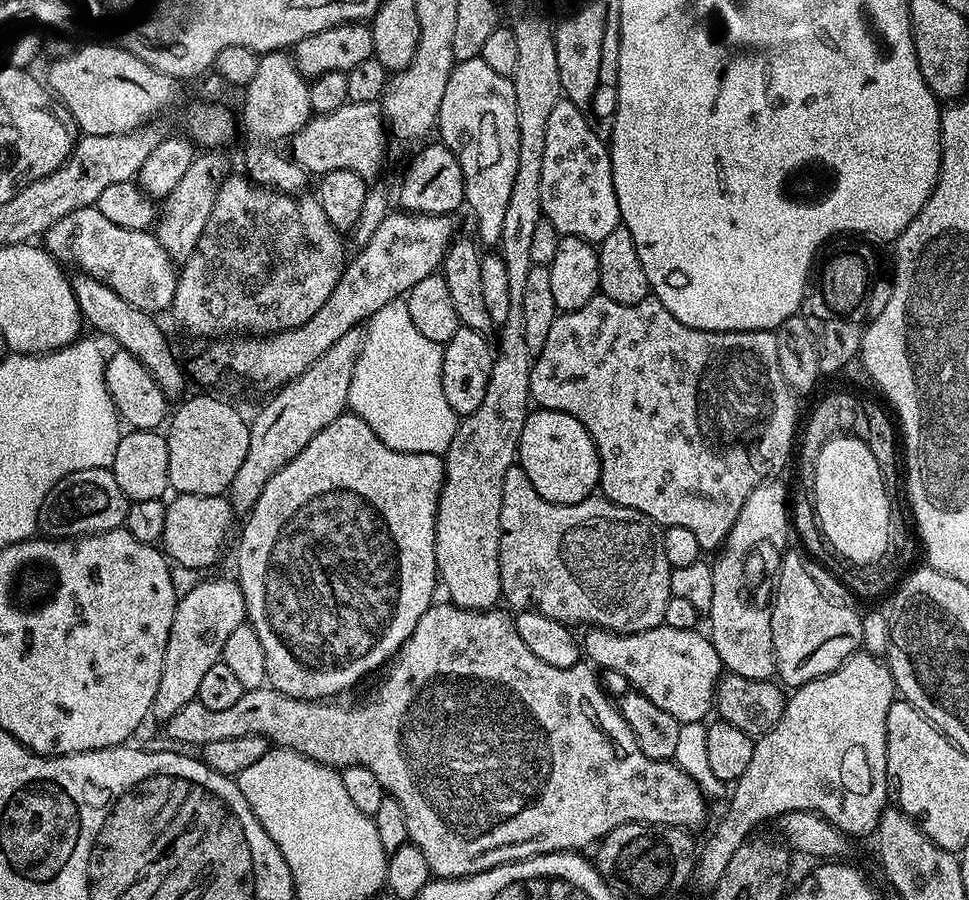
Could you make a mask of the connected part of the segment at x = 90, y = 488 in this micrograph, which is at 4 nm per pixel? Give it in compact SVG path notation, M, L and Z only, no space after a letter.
M109 469L78 470L61 478L50 494L46 494L36 522L39 531L48 538L93 536L121 527L127 518L129 503L128 495Z

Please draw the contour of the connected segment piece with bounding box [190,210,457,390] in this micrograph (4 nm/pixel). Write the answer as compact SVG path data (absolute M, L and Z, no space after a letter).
M403 210L389 211L388 216L382 218L382 226L378 226L378 230L374 230L374 238L370 238L370 242L362 245L359 249L360 253L353 260L351 257L345 263L344 273L340 276L334 294L330 294L330 298L323 304L322 310L318 310L318 314L314 314L314 318L310 318L310 322L302 322L302 326L291 328L285 332L273 332L263 338L256 334L244 334L239 338L213 339L207 343L210 345L193 358L192 368L190 364L191 379L193 376L200 384L216 384L219 382L220 376L226 375L227 372L233 372L238 379L249 380L256 388L272 388L271 390L283 388L294 378L302 375L314 362L318 362L318 358L322 358L322 354L326 354L326 350L330 350L330 346L334 346L334 342L338 342L338 338L342 338L342 334L346 334L351 328L360 328L374 314L378 314L378 310L382 310L382 306L401 299L410 289L418 286L418 282L422 282L422 278L433 275L443 265L444 255L457 235L455 233L456 224L452 220L455 219L451 215L427 216Z

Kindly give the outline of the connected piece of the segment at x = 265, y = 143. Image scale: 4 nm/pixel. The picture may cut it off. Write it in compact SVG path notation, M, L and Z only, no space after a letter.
M287 51L266 52L261 55L258 62L258 74L250 78L248 87L243 89L244 96L244 120L242 116L242 128L252 135L252 149L248 152L248 169L247 175L253 184L262 188L274 188L277 192L287 192L289 194L300 194L305 191L304 188L310 180L309 173L305 172L295 160L287 155L279 156L276 148L272 145L272 140L280 139L287 141L302 126L306 126L312 119L314 113L310 106L310 90L308 89L309 81L298 70L295 59Z

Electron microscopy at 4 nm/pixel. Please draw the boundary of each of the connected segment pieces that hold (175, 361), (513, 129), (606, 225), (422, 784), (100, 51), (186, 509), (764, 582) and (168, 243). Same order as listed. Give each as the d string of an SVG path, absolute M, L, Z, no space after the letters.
M76 274L71 277L72 289L74 290L74 298L80 307L81 317L85 321L88 320L100 332L105 332L108 336L113 336L117 340L119 347L125 352L129 352L132 356L136 356L140 362L148 370L160 389L164 391L165 396L169 398L180 398L185 395L184 392L184 376L186 380L186 368L180 365L178 357L172 353L172 348L168 345L168 340L164 337L164 332L160 329L160 324L155 315L151 312L143 312L134 306L130 306L130 302L126 302L126 298L118 298L118 294L114 294L114 290L110 290L110 286L105 284L102 280L96 280L93 276L86 276L83 274Z
M479 58L474 60L462 60L457 63L450 74L450 82L446 82L446 94L442 94L442 106L438 110L438 125L439 139L448 149L454 154L454 158L458 158L458 166L462 166L462 178L464 179L464 204L467 207L472 207L472 212L476 215L476 232L479 243L499 245L502 238L502 220L505 217L506 206L510 199L510 190L513 189L514 176L518 171L518 102L516 101L516 91L512 85L511 79L502 74L497 74L492 67L486 66L486 62Z
M561 98L558 106L554 106L554 111L550 114L550 119L546 125L546 150L542 154L541 210L543 212L543 219L550 221L554 226L554 230L558 230L561 236L577 236L588 241L593 246L599 246L606 238L606 234L610 234L610 230L619 228L622 224L620 211L618 210L618 198L614 194L612 154L609 145L602 138L598 138L598 134L594 134L594 130L590 130L590 122L586 122L582 110L578 110L578 106L574 106L567 98Z
M451 602L433 603L432 607L426 610L426 614L422 614L414 634L391 661L387 669L388 677L381 682L380 689L372 696L372 701L361 708L339 708L336 702L295 700L271 686L249 688L244 691L242 698L238 698L238 702L234 702L230 710L209 710L198 702L182 706L182 710L178 710L178 714L174 714L166 722L168 736L180 744L197 746L217 744L223 740L243 736L265 736L277 748L291 748L306 758L337 770L350 766L362 766L370 770L370 774L374 774L374 778L378 778L378 782L384 787L385 793L394 797L398 806L402 806L402 814L406 814L409 841L418 846L418 850L422 850L429 873L441 880L458 880L461 876L473 876L502 866L506 863L504 856L484 855L495 848L504 848L510 844L528 844L527 855L541 856L551 852L584 850L587 844L595 845L603 840L604 835L610 830L623 824L669 824L675 828L696 830L696 827L707 818L708 808L704 805L706 796L694 778L671 759L655 760L641 750L636 730L629 723L629 717L616 704L617 709L608 701L603 686L596 681L595 674L591 672L593 669L587 663L581 662L569 668L546 666L546 662L542 662L542 658L538 658L538 654L534 654L534 650L530 650L530 646L526 646L522 638L518 638L515 619L507 611L498 611L460 608Z
M81 43L68 56L57 56L48 68L47 87L72 115L83 135L126 134L149 123L176 96L177 81L154 70L133 52L109 44Z
M182 492L171 498L173 500L166 504L165 524L158 539L162 551L172 564L205 570L220 556L220 547L234 519L232 506L223 495L199 496Z
M772 478L760 484L746 498L737 520L732 522L732 529L723 537L724 549L720 557L714 560L716 585L714 586L714 602L707 615L712 619L710 639L718 650L721 665L729 673L742 678L754 680L772 680L776 672L776 655L774 650L768 652L768 632L772 629L772 598L776 573L780 570L780 561L789 547L790 536L790 504L784 501L784 488L779 479Z
M220 150L201 151L194 162L190 162L190 170L186 170L186 175L178 181L178 186L174 186L174 190L163 197L162 211L154 225L154 235L173 262L188 260L190 254L194 254L194 246L198 246L198 238L202 238L202 230L206 230L206 222L214 208L217 185L230 172L224 154Z

